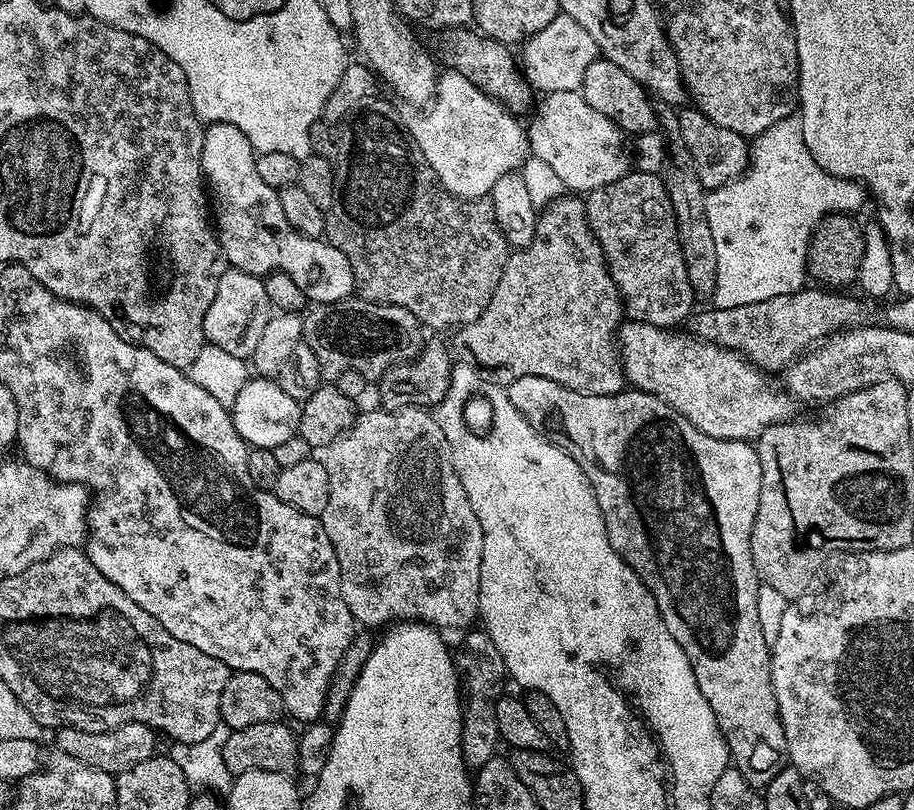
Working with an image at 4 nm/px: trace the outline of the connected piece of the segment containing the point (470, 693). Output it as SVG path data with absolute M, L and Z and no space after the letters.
M483 630L472 631L465 631L461 635L465 636L460 640L460 649L455 649L454 659L456 671L460 677L460 694L464 706L462 754L469 769L475 770L481 768L486 762L490 762L490 758L497 755L499 748L496 747L501 747L502 744L498 730L498 718L494 715L494 710L505 691L506 673L502 654L498 654L498 646L494 646L494 642L490 642L487 632Z

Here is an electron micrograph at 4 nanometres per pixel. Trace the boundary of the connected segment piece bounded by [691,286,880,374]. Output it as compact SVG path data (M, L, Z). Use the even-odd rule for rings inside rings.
M805 286L794 294L778 294L766 298L762 302L746 302L746 306L730 306L729 308L708 306L705 312L697 311L695 313L694 319L691 321L691 324L693 323L691 331L699 339L707 340L709 344L716 344L720 348L728 348L739 356L743 356L751 364L755 364L765 373L773 374L772 372L778 371L777 373L779 373L781 370L787 369L793 360L803 356L809 348L827 340L835 332L843 332L845 328L872 326L879 321L876 319L879 318L880 312L875 308L877 306L875 303L864 298L855 300L852 296L840 296L844 294L836 290L825 290L820 286L812 287L816 288Z

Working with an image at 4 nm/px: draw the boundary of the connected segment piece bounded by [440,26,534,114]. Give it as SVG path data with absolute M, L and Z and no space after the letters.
M468 26L447 29L443 35L444 37L440 40L440 48L444 51L445 62L448 63L445 65L451 71L461 72L463 76L470 78L474 86L481 88L487 96L494 97L499 104L503 104L505 109L513 114L520 114L528 103L529 105L533 103L534 89L524 79L514 59L513 49L509 45L500 44L497 40L492 40L489 36Z

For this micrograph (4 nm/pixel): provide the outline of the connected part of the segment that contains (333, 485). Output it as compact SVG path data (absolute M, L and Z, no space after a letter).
M400 408L396 412L387 410L375 410L376 412L361 411L357 415L356 421L351 424L341 436L334 438L334 442L330 442L327 448L323 449L322 459L326 466L326 474L330 474L330 502L326 502L326 510L322 517L322 523L326 534L330 538L330 546L334 546L334 554L338 554L338 566L340 567L340 581L342 582L342 598L346 598L346 606L350 610L353 621L360 626L372 626L368 624L384 624L391 625L393 622L423 622L435 626L437 629L444 628L460 628L464 630L469 627L471 620L475 621L480 614L480 603L478 602L478 594L480 593L480 574L482 572L482 526L478 526L478 514L474 514L474 506L470 506L470 498L466 498L466 490L462 490L462 482L458 478L458 474L452 465L452 451L446 442L446 434L444 433L444 425L438 419L435 420L431 416L431 411L423 408Z

